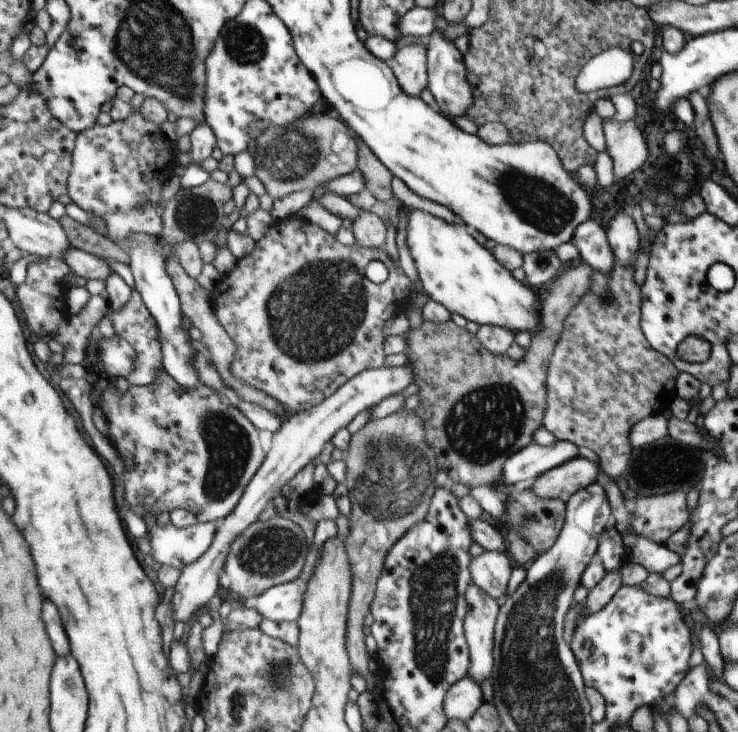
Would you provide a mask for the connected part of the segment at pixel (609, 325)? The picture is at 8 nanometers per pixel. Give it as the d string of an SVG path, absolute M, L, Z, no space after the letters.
M617 260L613 262L613 270L609 274L601 274L601 272L593 272L591 280L589 280L589 286L585 290L585 294L581 296L580 302L572 309L572 313L564 320L564 332L561 333L560 340L557 341L556 348L553 350L552 364L548 367L547 376L547 413L544 416L545 430L548 430L557 441L567 441L573 444L575 447L585 447L593 451L598 458L598 464L611 478L615 480L618 476L624 476L625 466L627 466L628 459L630 458L632 443L629 442L630 431L645 418L649 418L651 415L669 414L671 410L671 404L681 398L677 396L677 368L671 360L661 355L659 351L648 343L648 340L644 338L643 332L640 330L640 288L633 279L633 265L621 266Z

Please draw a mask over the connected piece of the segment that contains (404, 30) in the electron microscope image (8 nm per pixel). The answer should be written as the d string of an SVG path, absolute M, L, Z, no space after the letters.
M414 7L397 22L397 38L426 38L437 25L437 10L433 8Z

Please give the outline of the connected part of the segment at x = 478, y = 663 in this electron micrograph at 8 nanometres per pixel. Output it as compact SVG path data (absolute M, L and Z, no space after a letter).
M472 585L468 587L467 593L464 595L467 600L468 613L464 617L464 636L468 644L469 663L468 677L475 684L479 684L479 688L484 680L490 678L493 649L493 626L499 611L499 604L487 596L483 590Z

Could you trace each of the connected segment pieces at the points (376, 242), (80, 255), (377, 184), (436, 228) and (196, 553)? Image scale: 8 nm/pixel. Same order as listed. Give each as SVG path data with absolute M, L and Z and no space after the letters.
M361 210L352 222L355 243L361 248L383 248L387 226L375 214Z
M73 246L65 252L63 260L74 273L86 281L105 281L113 274L113 268L102 257L81 251Z
M356 138L356 168L360 170L359 174L363 176L364 188L373 195L374 199L385 202L392 195L391 181L392 175L387 167L381 164L380 160L373 155L369 148L360 144L359 138Z
M412 209L407 216L405 228L405 244L409 248L409 254L415 262L417 278L421 284L421 290L427 299L441 304L449 313L455 313L466 321L474 322L479 326L501 326L511 332L525 330L533 335L539 328L539 319L542 316L540 306L537 304L537 294L533 293L526 282L518 282L505 270L503 266L483 246L479 246L463 228L463 224L452 224L444 219L436 218L427 212Z
M215 522L198 523L189 528L175 524L157 523L149 528L149 553L161 565L183 570L199 561L210 549L218 532Z

